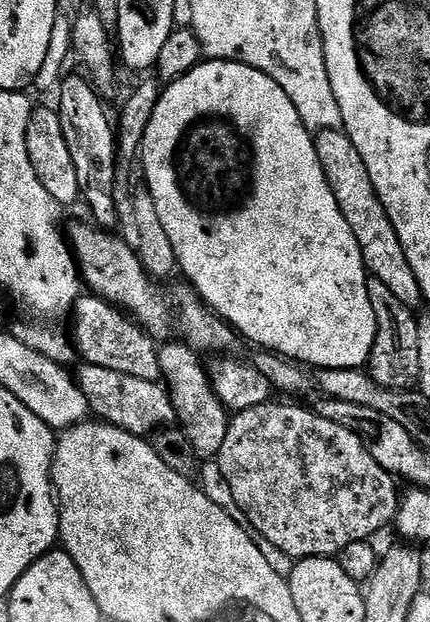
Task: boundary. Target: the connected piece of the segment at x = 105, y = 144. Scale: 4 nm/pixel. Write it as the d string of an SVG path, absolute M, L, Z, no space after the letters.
M65 77L59 84L59 94L58 109L73 145L72 155L78 168L83 205L88 205L93 218L91 221L97 227L112 228L112 225L116 226L121 221L122 215L116 211L117 131L114 129L114 122L112 126L108 119L105 99L97 93L87 77Z

